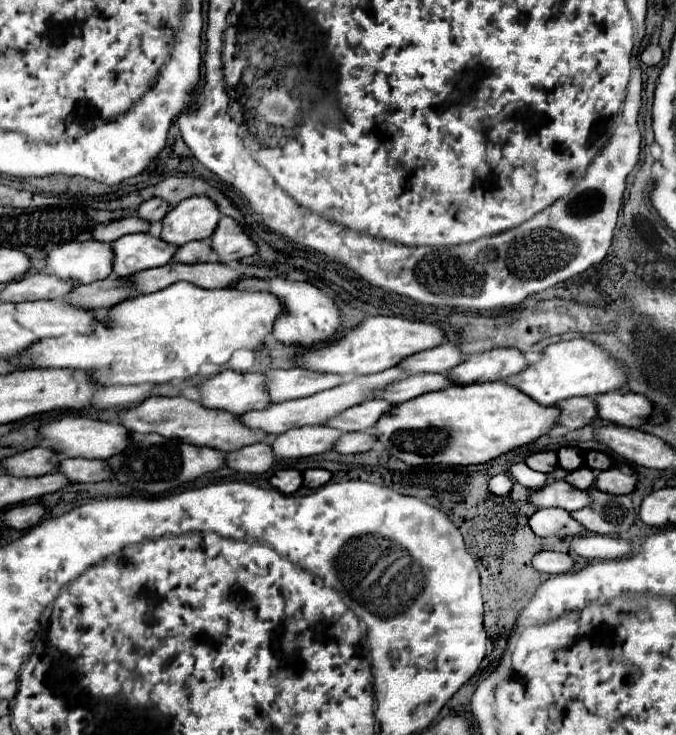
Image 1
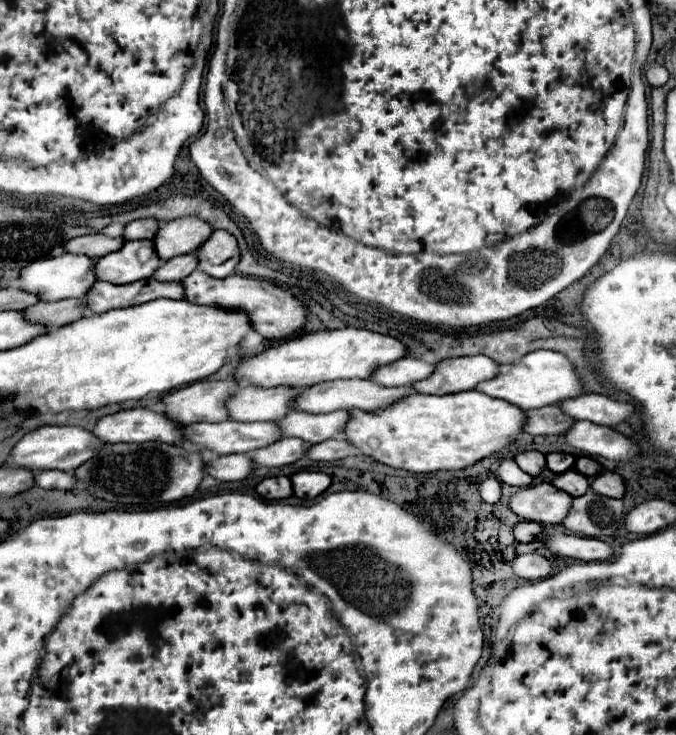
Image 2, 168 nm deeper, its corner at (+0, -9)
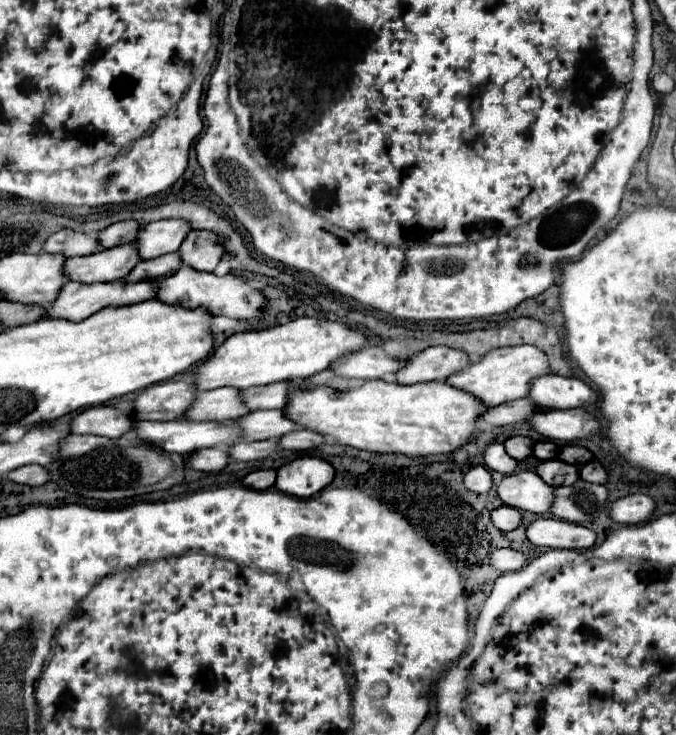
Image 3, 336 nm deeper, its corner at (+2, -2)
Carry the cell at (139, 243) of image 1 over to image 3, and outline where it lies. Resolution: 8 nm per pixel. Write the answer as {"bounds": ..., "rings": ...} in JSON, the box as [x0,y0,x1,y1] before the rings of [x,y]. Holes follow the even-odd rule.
{"bounds":[63,242,141,284],"rings":[[[131,242],[109,250],[101,250],[97,254],[67,258],[63,274],[67,280],[75,280],[81,284],[117,282],[123,280],[139,260],[141,258],[137,254],[137,246]]]}

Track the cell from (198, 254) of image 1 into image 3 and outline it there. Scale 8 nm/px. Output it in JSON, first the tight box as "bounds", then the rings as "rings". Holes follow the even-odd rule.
{"bounds":[125,252,183,282],"rings":[[[177,252],[165,254],[153,260],[141,260],[125,278],[125,282],[141,282],[141,280],[161,280],[169,274],[175,274],[183,266]]]}

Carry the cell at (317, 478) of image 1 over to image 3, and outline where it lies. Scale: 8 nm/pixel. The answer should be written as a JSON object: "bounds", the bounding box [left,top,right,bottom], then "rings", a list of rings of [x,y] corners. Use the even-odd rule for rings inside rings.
{"bounds":[275,456,335,498],"rings":[[[301,456],[277,470],[275,488],[297,498],[309,498],[329,486],[333,478],[335,468],[327,460],[317,456]]]}

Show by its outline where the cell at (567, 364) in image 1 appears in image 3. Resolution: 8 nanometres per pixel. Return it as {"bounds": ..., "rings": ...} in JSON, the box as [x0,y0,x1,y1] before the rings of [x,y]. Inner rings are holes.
{"bounds":[445,346,549,408],"rings":[[[513,346],[513,348],[489,350],[477,362],[471,362],[465,370],[451,374],[445,382],[449,386],[473,394],[487,408],[493,408],[503,402],[525,398],[529,394],[529,382],[547,372],[549,372],[549,362],[545,362],[545,354],[541,350],[537,350],[535,346]]]}

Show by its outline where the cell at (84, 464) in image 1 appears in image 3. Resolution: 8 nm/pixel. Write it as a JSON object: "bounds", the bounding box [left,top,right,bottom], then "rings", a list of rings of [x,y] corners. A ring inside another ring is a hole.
{"bounds":[7,466,49,486],"rings":[[[21,466],[7,474],[7,480],[27,486],[43,486],[49,480],[49,472],[41,466]]]}

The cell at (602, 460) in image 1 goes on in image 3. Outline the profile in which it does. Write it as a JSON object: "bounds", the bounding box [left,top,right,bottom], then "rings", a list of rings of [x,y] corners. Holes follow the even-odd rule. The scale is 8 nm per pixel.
{"bounds":[557,446,593,466],"rings":[[[563,446],[563,448],[559,448],[557,458],[563,462],[569,462],[573,466],[583,466],[585,462],[589,462],[593,458],[593,454],[585,446]]]}

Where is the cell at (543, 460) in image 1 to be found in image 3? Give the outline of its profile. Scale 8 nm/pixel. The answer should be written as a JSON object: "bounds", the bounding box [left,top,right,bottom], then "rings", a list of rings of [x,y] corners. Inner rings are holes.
{"bounds":[503,436,533,460],"rings":[[[511,436],[503,444],[505,444],[505,450],[515,460],[523,460],[523,458],[531,456],[531,452],[533,452],[533,440],[527,438],[527,436]]]}

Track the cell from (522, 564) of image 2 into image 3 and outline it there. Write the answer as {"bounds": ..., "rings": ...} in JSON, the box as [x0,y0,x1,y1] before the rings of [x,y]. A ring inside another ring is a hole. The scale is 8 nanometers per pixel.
{"bounds":[489,548,527,572],"rings":[[[499,548],[489,554],[489,564],[499,572],[513,572],[527,564],[527,556],[513,548]]]}

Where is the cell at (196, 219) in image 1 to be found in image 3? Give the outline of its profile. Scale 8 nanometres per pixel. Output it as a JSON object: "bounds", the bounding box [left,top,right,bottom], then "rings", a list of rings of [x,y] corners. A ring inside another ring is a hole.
{"bounds":[135,218,191,260],"rings":[[[175,218],[145,224],[139,228],[139,234],[135,238],[137,252],[143,260],[151,260],[169,252],[177,252],[189,230],[191,226],[187,222],[181,222]]]}

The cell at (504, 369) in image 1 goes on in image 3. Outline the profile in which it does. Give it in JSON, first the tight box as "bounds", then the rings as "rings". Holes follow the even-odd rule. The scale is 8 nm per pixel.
{"bounds":[395,346,469,384],"rings":[[[431,346],[423,352],[407,358],[405,366],[395,374],[399,384],[419,384],[431,380],[445,380],[453,370],[463,370],[469,364],[469,356],[461,354],[461,350]]]}

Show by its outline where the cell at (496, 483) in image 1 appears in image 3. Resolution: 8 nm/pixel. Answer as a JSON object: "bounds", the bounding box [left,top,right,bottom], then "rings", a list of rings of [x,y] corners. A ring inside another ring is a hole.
{"bounds":[463,466,493,494],"rings":[[[473,466],[467,470],[463,484],[467,490],[471,490],[475,494],[485,494],[485,492],[489,492],[493,482],[491,482],[491,474],[485,466]]]}

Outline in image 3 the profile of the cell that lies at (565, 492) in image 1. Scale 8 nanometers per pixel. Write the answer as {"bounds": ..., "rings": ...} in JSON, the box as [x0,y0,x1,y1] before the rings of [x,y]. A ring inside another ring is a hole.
{"bounds":[497,470,553,514],"rings":[[[517,470],[505,476],[497,486],[497,494],[503,504],[535,514],[547,514],[553,502],[553,488],[533,470]]]}

